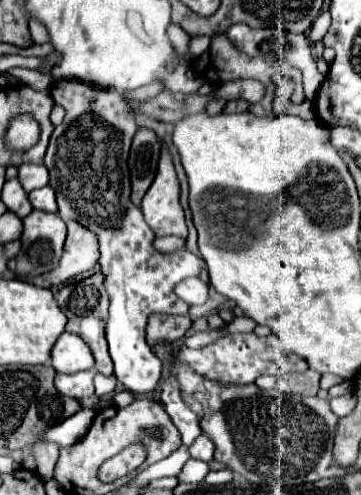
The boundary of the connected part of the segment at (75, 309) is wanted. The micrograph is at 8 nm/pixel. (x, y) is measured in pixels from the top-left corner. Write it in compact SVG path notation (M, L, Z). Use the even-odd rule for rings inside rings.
M102 271L90 275L88 279L82 279L76 285L66 285L58 293L58 305L64 311L64 315L68 317L66 331L80 335L88 343L88 347L92 349L92 355L96 359L94 367L96 367L96 371L100 371L104 375L112 375L112 361L110 361L108 345L106 345L106 337L104 337L106 319L108 319L108 301L110 301L110 297L108 297L106 287L104 287Z

